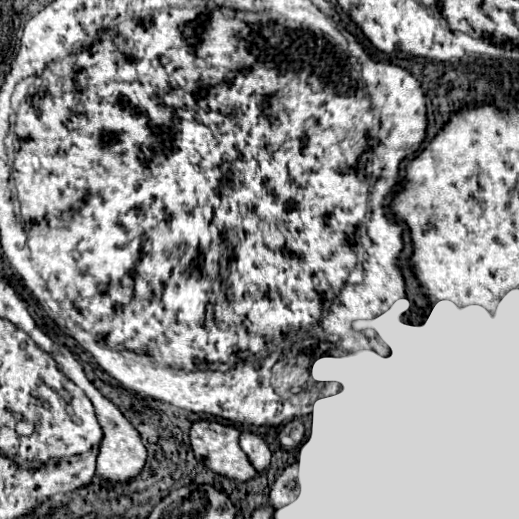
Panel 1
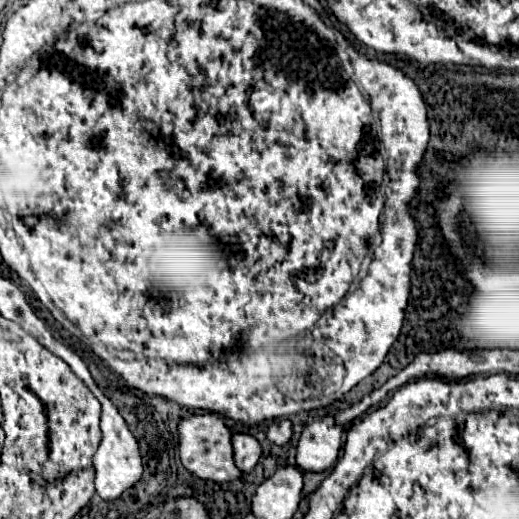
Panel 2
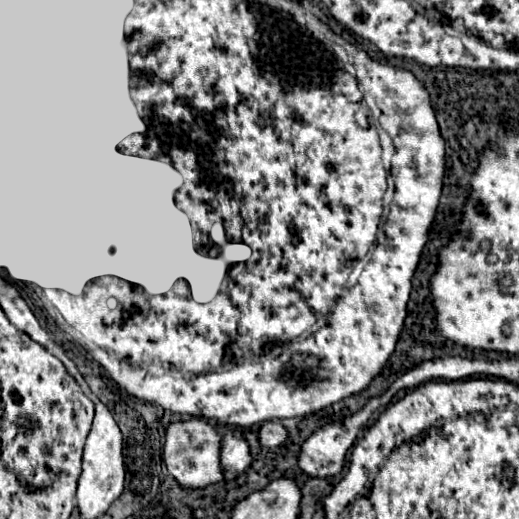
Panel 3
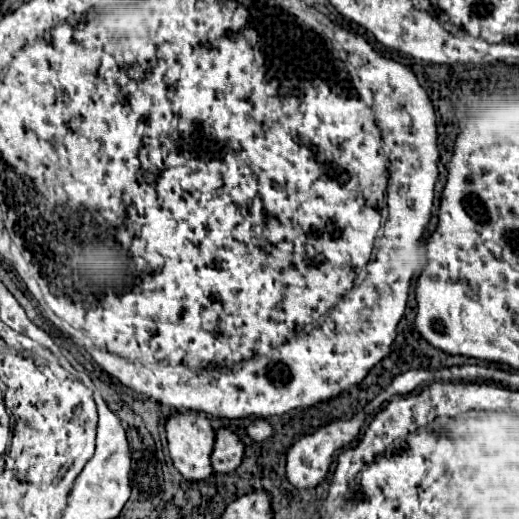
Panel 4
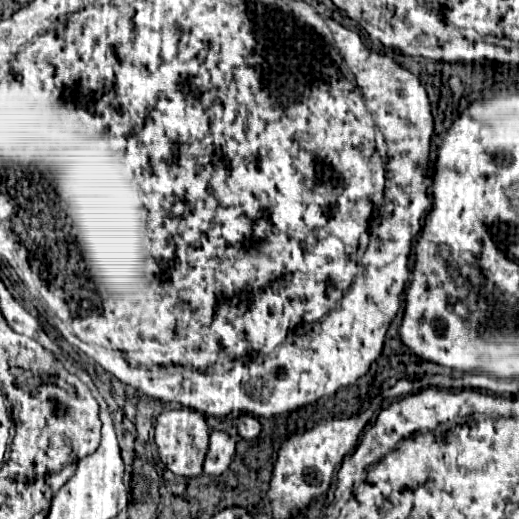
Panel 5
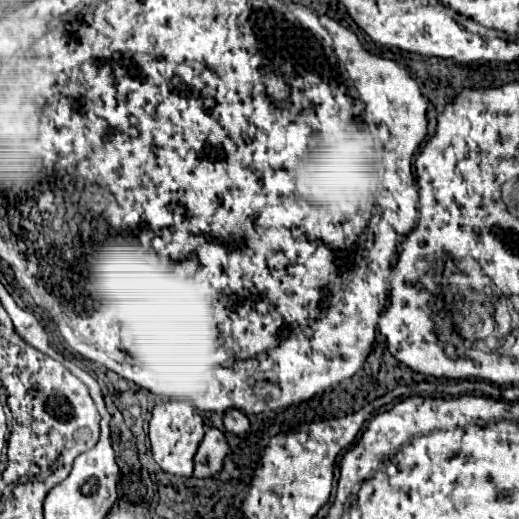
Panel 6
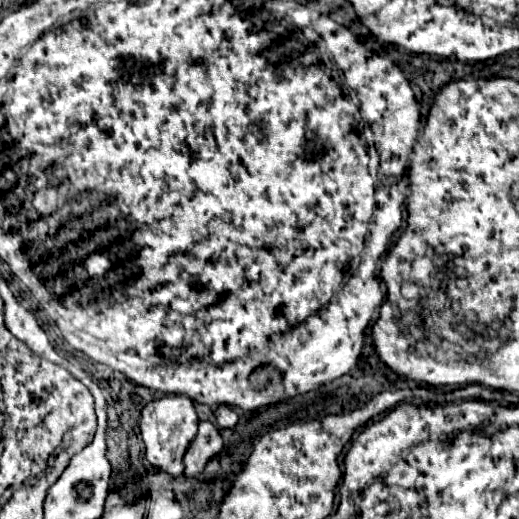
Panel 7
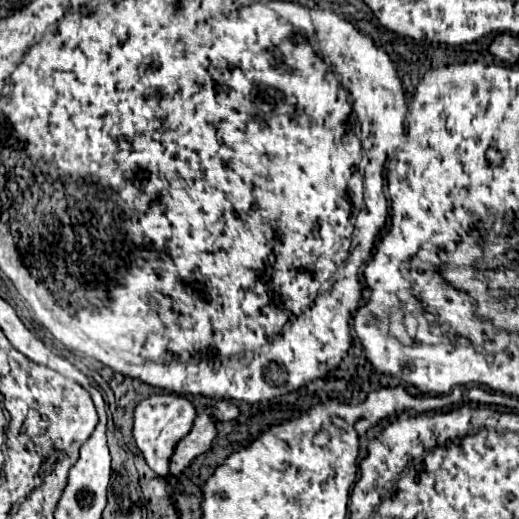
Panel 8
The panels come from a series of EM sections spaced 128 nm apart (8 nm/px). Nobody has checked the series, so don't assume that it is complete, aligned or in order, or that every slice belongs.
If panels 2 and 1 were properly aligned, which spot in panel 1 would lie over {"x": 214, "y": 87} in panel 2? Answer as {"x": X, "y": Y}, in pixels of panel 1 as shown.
{"x": 217, "y": 89}

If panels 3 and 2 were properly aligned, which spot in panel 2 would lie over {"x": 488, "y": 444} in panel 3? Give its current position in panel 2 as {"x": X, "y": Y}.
{"x": 480, "y": 445}

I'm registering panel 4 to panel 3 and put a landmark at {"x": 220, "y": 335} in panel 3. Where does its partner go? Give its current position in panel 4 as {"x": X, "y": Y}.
{"x": 223, "y": 331}

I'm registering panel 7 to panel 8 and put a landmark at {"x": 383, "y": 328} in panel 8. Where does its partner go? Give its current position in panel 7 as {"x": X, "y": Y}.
{"x": 382, "y": 334}

